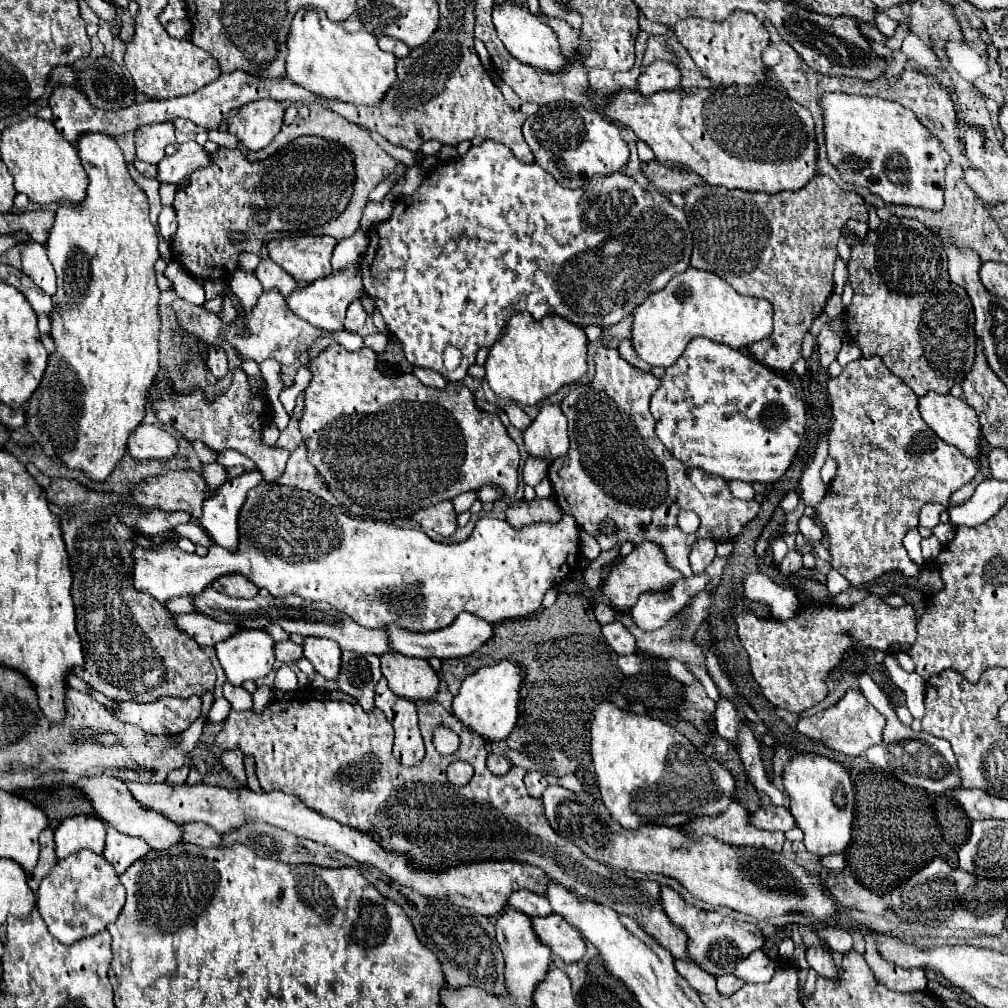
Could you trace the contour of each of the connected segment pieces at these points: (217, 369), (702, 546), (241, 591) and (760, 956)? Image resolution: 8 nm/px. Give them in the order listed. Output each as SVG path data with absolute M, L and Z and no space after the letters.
M210 345L210 349L208 349L208 369L212 371L212 375L216 379L222 379L228 373L226 353L220 345Z
M700 539L696 543L696 547L690 553L690 563L692 563L692 571L694 573L702 573L712 559L716 557L716 549L714 549L714 541L712 539Z
M238 573L218 577L212 583L212 587L218 593L224 593L228 597L238 597L238 599L252 599L258 593L258 587L254 583L250 583L250 579L246 579L244 575L238 575Z
M754 951L736 965L734 973L746 983L768 983L778 967L782 967L780 959L768 959L762 951Z

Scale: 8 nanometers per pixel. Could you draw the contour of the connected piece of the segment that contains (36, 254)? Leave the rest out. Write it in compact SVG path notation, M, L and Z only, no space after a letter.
M26 241L24 255L22 257L22 271L48 295L54 295L56 291L56 275L54 267L48 259L48 251L44 245L36 241Z

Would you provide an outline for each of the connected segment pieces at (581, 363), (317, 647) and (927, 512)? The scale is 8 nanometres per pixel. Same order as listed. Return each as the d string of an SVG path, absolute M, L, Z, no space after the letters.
M516 313L490 347L484 363L486 381L498 397L520 405L536 405L554 395L560 387L576 383L586 375L586 343L584 329L558 315L546 315L536 321L528 313Z
M310 637L310 639L304 639L302 653L322 677L326 677L326 679L338 677L338 669L340 669L340 647L338 647L338 643L334 643L330 639Z
M924 505L922 511L920 511L920 521L918 521L918 527L928 527L928 529L934 529L938 525L938 517L942 511L946 511L948 507L944 505Z

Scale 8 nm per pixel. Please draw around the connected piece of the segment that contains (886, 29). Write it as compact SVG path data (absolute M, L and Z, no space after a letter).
M884 12L876 14L875 23L879 31L887 37L891 37L899 25L897 21L890 19Z

